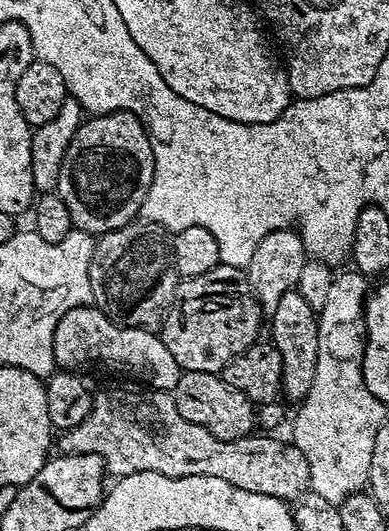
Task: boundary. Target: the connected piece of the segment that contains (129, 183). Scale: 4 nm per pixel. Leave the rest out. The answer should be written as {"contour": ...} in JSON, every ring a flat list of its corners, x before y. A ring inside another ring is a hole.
{"contour":[[137,113,90,115,76,131,60,167,57,195,64,199,74,229,91,235,129,225,142,212,154,174,152,143]]}

